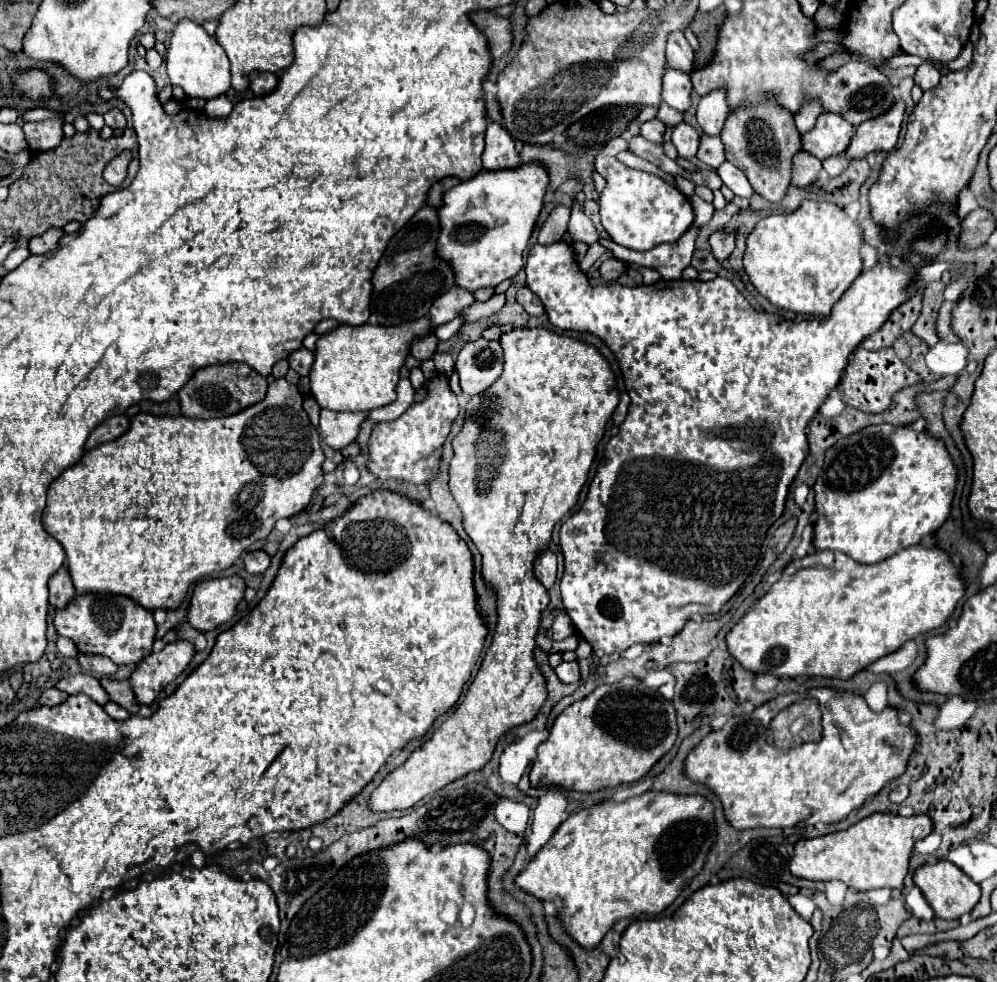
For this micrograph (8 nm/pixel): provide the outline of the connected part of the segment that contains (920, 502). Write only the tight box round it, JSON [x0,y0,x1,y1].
[813,425,957,565]

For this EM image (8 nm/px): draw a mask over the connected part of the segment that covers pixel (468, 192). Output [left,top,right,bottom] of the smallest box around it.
[435,163,547,291]

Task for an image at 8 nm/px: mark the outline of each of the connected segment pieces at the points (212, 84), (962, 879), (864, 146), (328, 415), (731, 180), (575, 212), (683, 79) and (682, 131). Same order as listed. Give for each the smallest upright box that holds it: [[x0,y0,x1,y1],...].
[[167,21,231,99],[913,859,981,919],[847,99,905,159],[319,409,367,451],[717,161,753,197],[568,192,601,245],[663,69,691,111],[671,123,699,159]]

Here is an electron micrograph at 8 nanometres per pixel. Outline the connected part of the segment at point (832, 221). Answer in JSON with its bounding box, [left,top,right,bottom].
[743,201,863,315]

